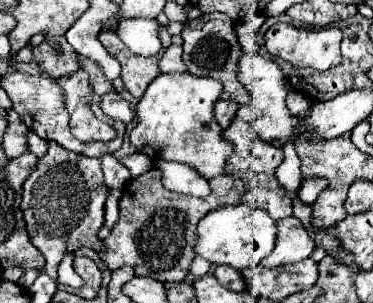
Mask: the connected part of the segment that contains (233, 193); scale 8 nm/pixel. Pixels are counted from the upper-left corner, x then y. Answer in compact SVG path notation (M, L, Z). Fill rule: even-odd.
M152 168L144 176L132 178L126 184L124 194L120 198L120 220L114 224L110 236L104 240L104 250L100 252L100 258L110 270L130 264L136 276L150 276L164 284L182 282L194 260L198 222L214 208L220 208L226 204L238 204L246 192L246 186L236 176L222 174L210 180L212 192L206 198L188 198L166 190L160 178L162 178L162 172L158 168ZM154 226L156 226L156 236L154 236Z

